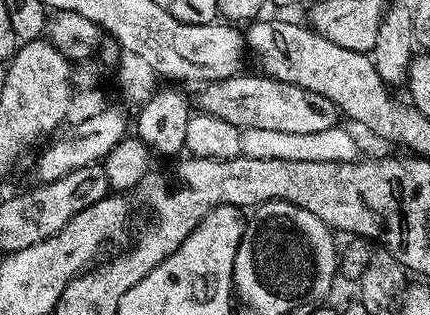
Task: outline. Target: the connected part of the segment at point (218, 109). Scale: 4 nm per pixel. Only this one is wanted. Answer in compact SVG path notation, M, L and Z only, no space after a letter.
M261 74L236 76L219 84L208 85L202 92L202 111L237 126L242 132L253 129L305 136L327 133L341 122L340 110L329 98Z

